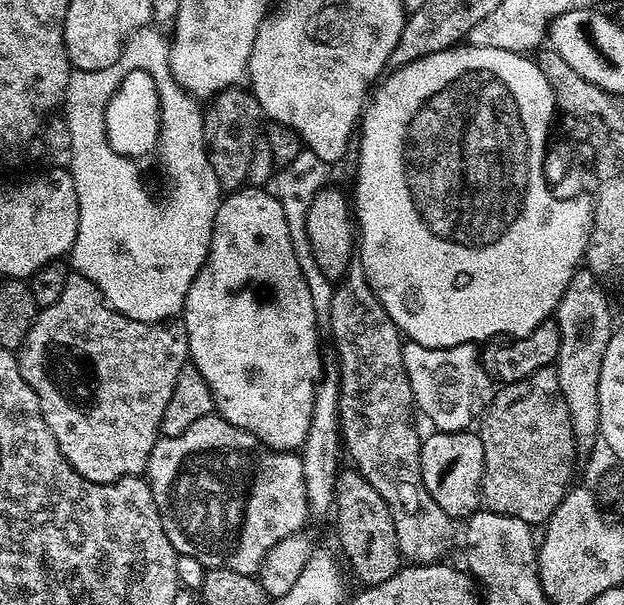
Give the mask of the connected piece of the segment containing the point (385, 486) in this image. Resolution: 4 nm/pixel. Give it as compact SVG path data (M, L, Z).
M354 258L347 266L345 276L336 281L331 298L331 322L327 329L333 335L333 344L337 347L337 360L340 373L340 400L338 414L340 416L340 439L344 451L349 451L352 467L379 490L379 498L387 502L391 510L391 518L395 526L395 538L399 542L399 550L406 561L414 564L435 564L449 548L449 539L453 536L454 521L427 494L421 481L421 442L413 424L409 421L409 408L414 407L413 395L409 379L403 366L401 346L403 337L395 322L383 310L383 302L371 290L367 282L367 274L363 270L360 259Z

